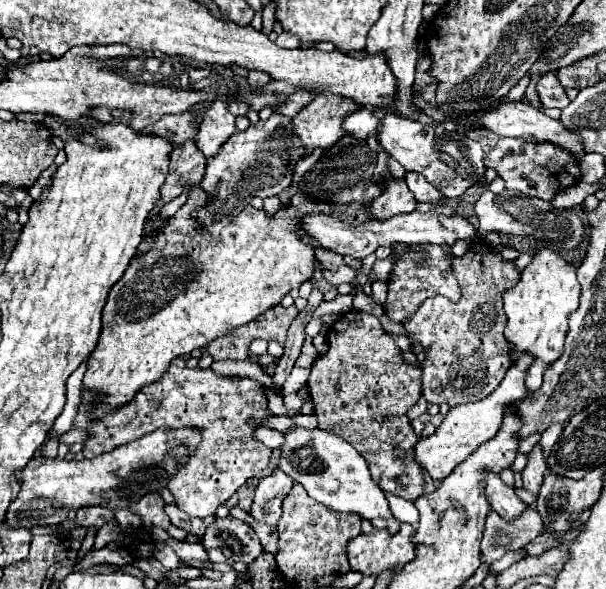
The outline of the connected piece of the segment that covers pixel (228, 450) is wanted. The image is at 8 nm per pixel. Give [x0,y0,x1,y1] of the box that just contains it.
[72,358,270,518]

